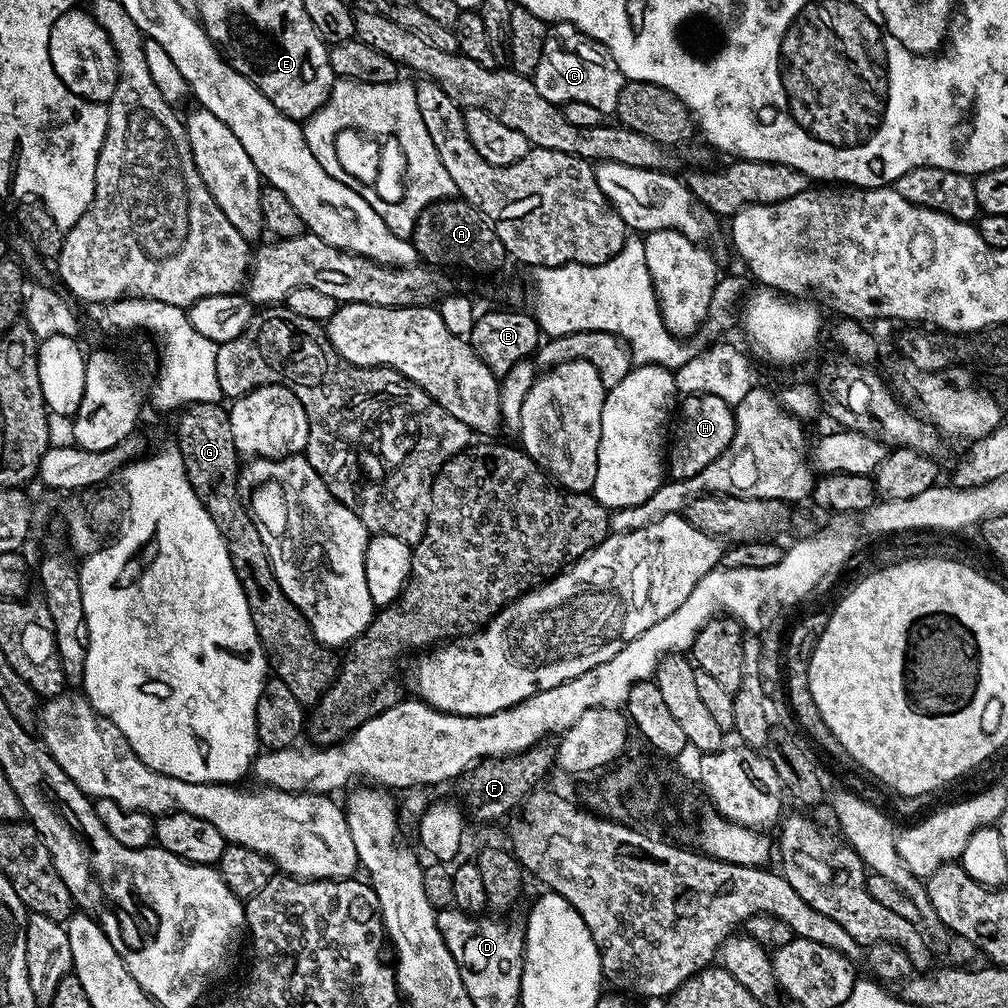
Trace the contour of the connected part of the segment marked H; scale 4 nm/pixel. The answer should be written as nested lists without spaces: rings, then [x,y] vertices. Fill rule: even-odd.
[[[687,393],[679,403],[676,414],[678,428],[668,450],[668,474],[673,480],[697,476],[730,446],[736,433],[736,414],[733,405],[714,395]]]

